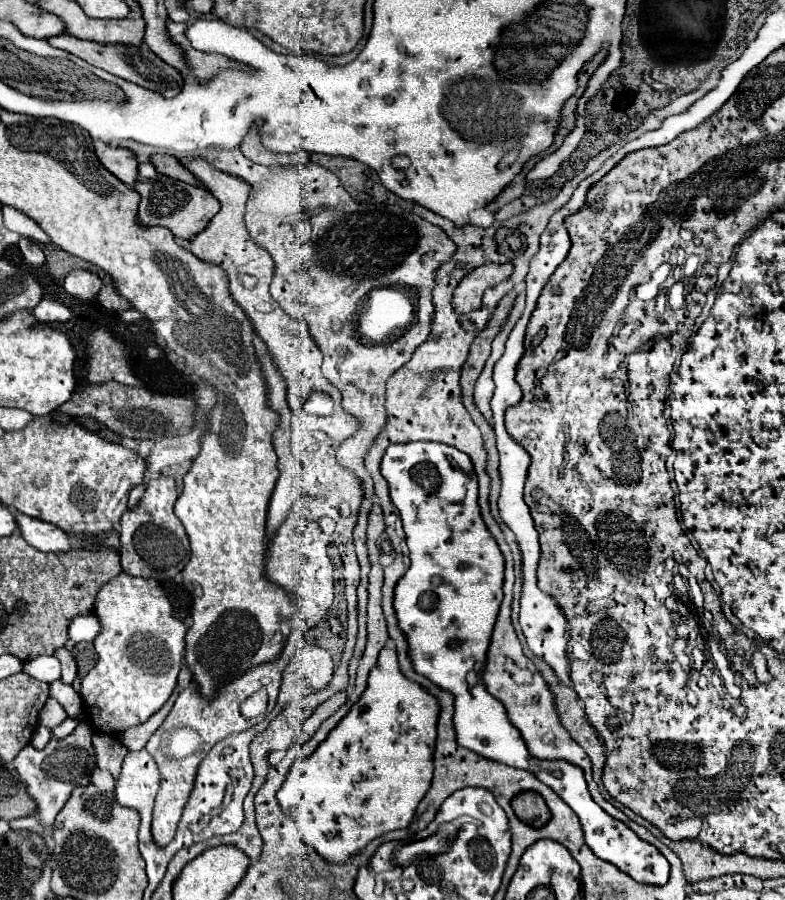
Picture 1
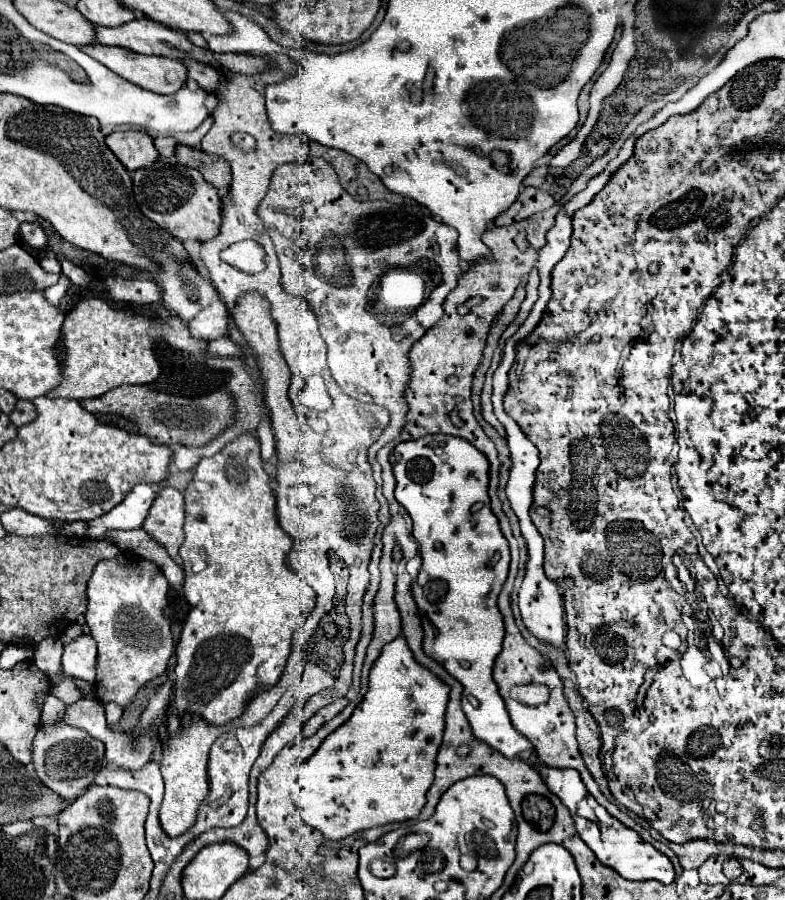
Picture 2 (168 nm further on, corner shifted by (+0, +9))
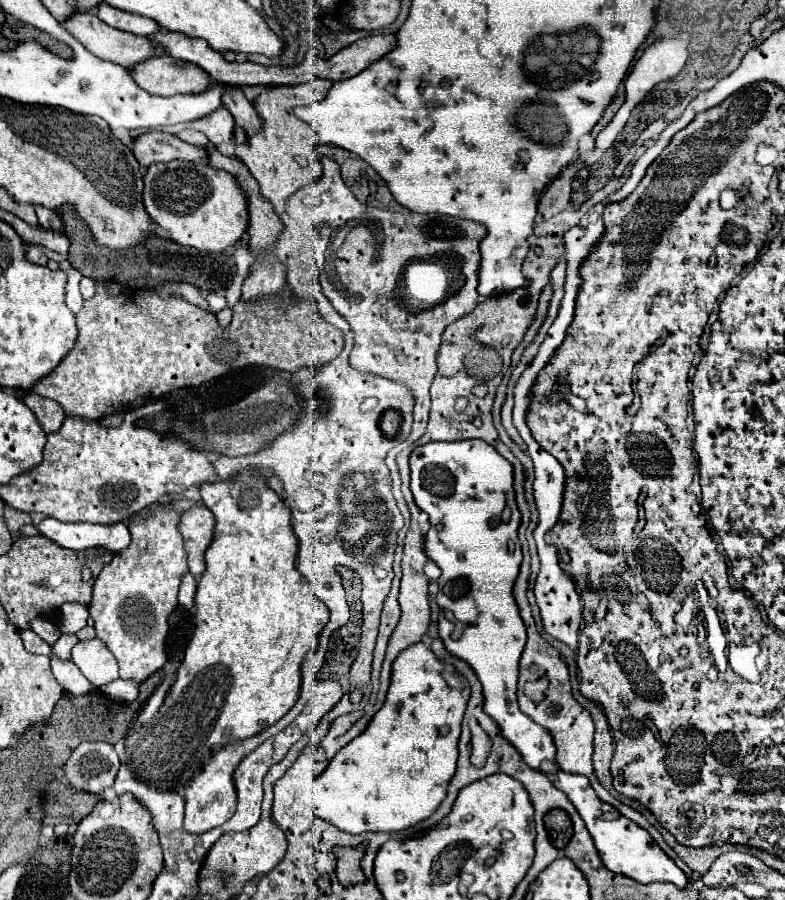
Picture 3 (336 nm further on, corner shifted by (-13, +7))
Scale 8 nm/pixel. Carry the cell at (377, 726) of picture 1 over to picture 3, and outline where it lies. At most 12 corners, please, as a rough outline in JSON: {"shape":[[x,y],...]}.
{"shape":[[423,643],[313,781],[337,829],[431,817],[469,683]]}

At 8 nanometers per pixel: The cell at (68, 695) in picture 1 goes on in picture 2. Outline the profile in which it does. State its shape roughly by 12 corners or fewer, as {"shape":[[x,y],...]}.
{"shape":[[46,637],[34,647],[34,663],[48,677],[60,673],[62,641]]}

